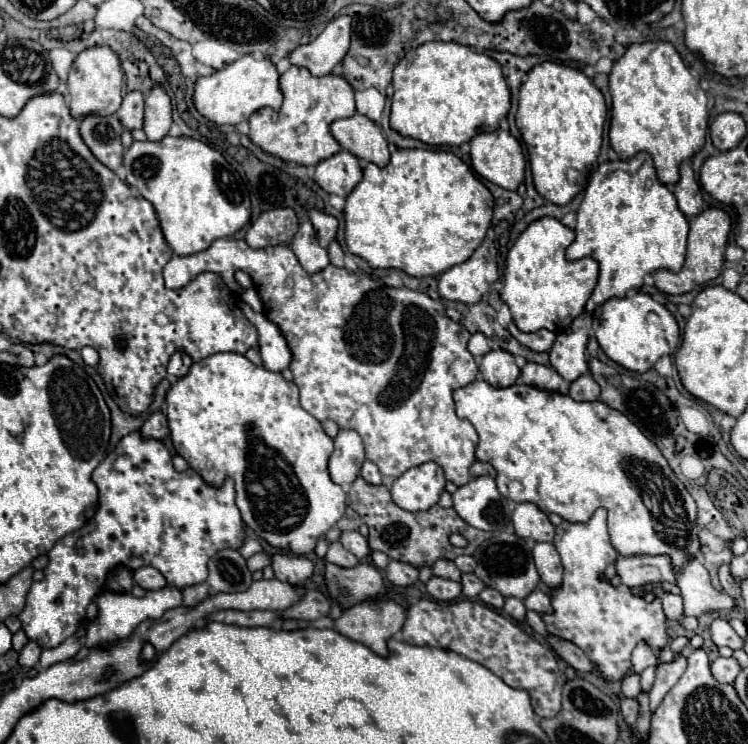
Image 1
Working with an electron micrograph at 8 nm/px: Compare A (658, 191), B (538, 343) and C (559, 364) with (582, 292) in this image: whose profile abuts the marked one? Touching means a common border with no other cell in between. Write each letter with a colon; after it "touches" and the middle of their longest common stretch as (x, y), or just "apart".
A: touches (579, 259)
B: touches (533, 332)
C: touches (564, 330)

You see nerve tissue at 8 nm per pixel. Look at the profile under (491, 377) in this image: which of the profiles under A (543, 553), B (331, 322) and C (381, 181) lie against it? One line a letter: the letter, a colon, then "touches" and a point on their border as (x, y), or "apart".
A: apart
B: touches (478, 368)
C: apart

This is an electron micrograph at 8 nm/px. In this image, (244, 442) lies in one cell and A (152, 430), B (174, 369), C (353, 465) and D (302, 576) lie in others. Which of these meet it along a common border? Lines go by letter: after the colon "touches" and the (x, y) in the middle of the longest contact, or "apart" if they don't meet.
A: touches (167, 421)
B: touches (186, 372)
C: touches (328, 470)
D: touches (292, 553)

